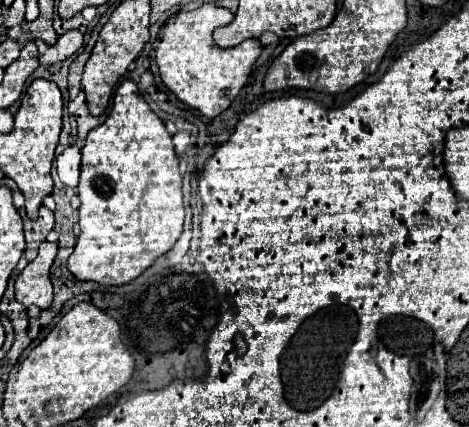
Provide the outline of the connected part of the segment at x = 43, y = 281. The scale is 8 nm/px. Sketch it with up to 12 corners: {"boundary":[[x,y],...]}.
{"boundary":[[44,251],[16,279],[16,301],[48,309],[52,253]]}

